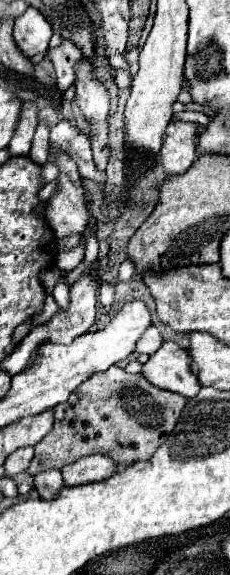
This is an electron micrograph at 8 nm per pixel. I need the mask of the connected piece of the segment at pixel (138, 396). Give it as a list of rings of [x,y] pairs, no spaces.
[[[114,365],[86,379],[86,383],[70,393],[68,401],[54,407],[54,427],[50,435],[34,447],[36,453],[28,471],[30,475],[38,475],[46,469],[62,469],[90,453],[112,455],[118,465],[148,459],[150,453],[158,449],[158,443],[166,441],[184,405],[186,397],[160,389],[144,375],[126,373],[122,367]]]

